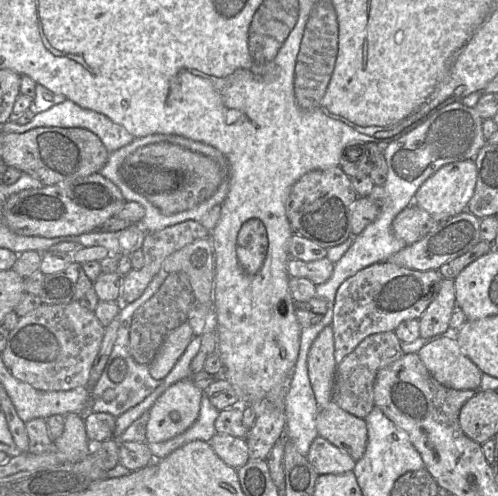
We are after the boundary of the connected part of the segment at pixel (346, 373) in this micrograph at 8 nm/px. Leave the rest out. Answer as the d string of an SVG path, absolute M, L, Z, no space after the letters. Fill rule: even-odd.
M393 331L379 332L364 338L337 365L334 376L332 401L344 411L365 419L375 407L373 387L379 370L397 360L403 355L401 342Z

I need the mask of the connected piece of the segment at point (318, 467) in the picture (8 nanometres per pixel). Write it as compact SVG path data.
M320 436L313 440L306 457L319 475L353 471L356 463L346 452Z

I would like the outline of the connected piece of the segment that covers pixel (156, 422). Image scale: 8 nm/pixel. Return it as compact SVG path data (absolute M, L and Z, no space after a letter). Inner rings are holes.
M190 379L172 384L149 411L146 443L167 441L192 426L199 415L202 395Z

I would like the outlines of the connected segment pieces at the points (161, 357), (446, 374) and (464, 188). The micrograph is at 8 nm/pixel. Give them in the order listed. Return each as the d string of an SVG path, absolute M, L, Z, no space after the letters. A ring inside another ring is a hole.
M188 321L172 330L149 365L151 376L156 380L164 379L183 355L193 337Z
M454 335L430 339L417 354L430 375L441 385L455 390L477 391L482 372L462 352Z
M475 159L447 164L423 183L412 204L440 222L467 209L476 182Z

